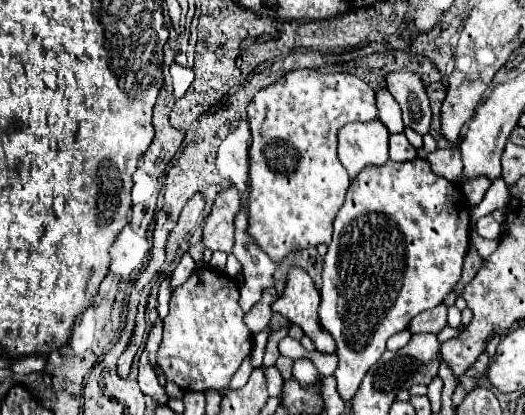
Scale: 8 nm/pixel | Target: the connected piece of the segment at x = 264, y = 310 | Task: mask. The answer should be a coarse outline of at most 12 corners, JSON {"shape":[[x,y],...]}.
{"shape":[[265,289],[263,297],[245,315],[245,323],[253,333],[263,331],[273,315],[271,303],[277,289]]}

